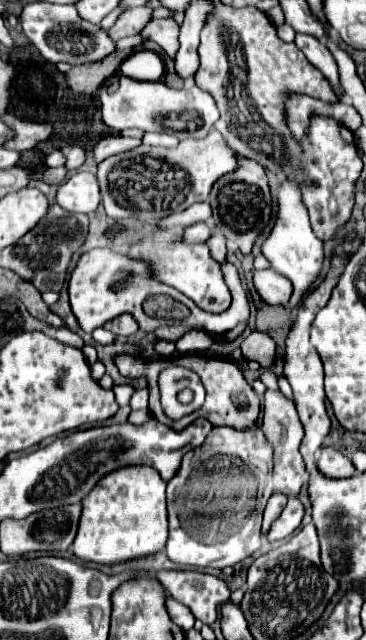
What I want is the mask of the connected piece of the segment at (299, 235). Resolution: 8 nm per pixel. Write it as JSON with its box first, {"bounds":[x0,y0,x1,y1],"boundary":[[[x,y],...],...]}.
{"bounds":[262,181,324,305],"boundary":[[[284,181],[280,185],[280,191],[278,191],[278,219],[276,219],[276,225],[274,225],[270,237],[262,245],[262,253],[270,261],[274,271],[282,273],[284,277],[288,277],[292,281],[294,290],[289,303],[298,305],[304,299],[304,295],[310,293],[312,285],[316,283],[316,279],[322,273],[324,243],[320,239],[316,239],[316,235],[312,233],[312,227],[310,227],[308,213],[306,213],[306,207],[302,203],[300,191],[290,181]]]}

